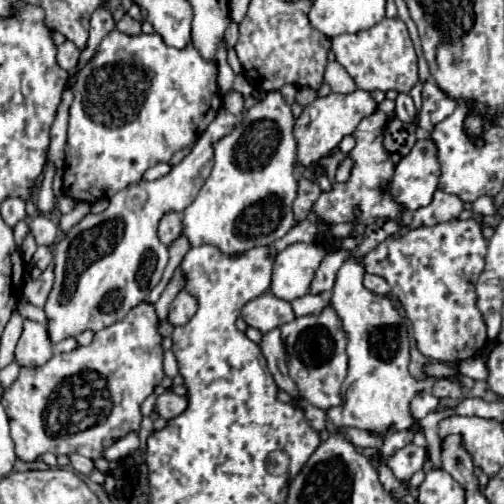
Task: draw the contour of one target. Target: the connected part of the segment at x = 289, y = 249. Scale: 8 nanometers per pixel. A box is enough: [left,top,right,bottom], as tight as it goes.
[270,242,326,302]

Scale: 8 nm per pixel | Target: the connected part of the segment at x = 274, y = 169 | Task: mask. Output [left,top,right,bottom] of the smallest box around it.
[182,92,298,254]

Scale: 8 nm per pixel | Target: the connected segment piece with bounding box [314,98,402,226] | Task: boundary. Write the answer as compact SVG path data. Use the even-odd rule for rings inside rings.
M386 98L384 102L378 104L376 112L372 116L364 118L360 122L360 126L356 128L356 132L354 132L356 146L354 146L354 150L350 154L344 154L340 150L336 150L334 156L322 160L322 164L326 166L326 176L332 182L332 192L324 192L318 198L318 202L314 204L314 212L318 212L326 224L332 224L332 222L350 222L350 220L354 222L356 220L354 218L354 206L358 206L362 210L362 218L358 220L358 226L366 226L372 220L382 218L382 216L388 216L388 218L400 218L402 216L402 210L394 202L394 198L390 194L382 194L380 188L378 188L382 182L390 182L392 174L394 174L394 166L388 160L388 156L384 152L384 146L382 146L382 132L384 132L384 126L386 126L386 122L390 118L394 118L394 102ZM348 156L354 162L350 178L346 182L336 182L336 164L340 164Z

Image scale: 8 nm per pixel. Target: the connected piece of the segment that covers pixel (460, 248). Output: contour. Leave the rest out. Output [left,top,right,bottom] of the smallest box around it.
[364,218,486,364]

